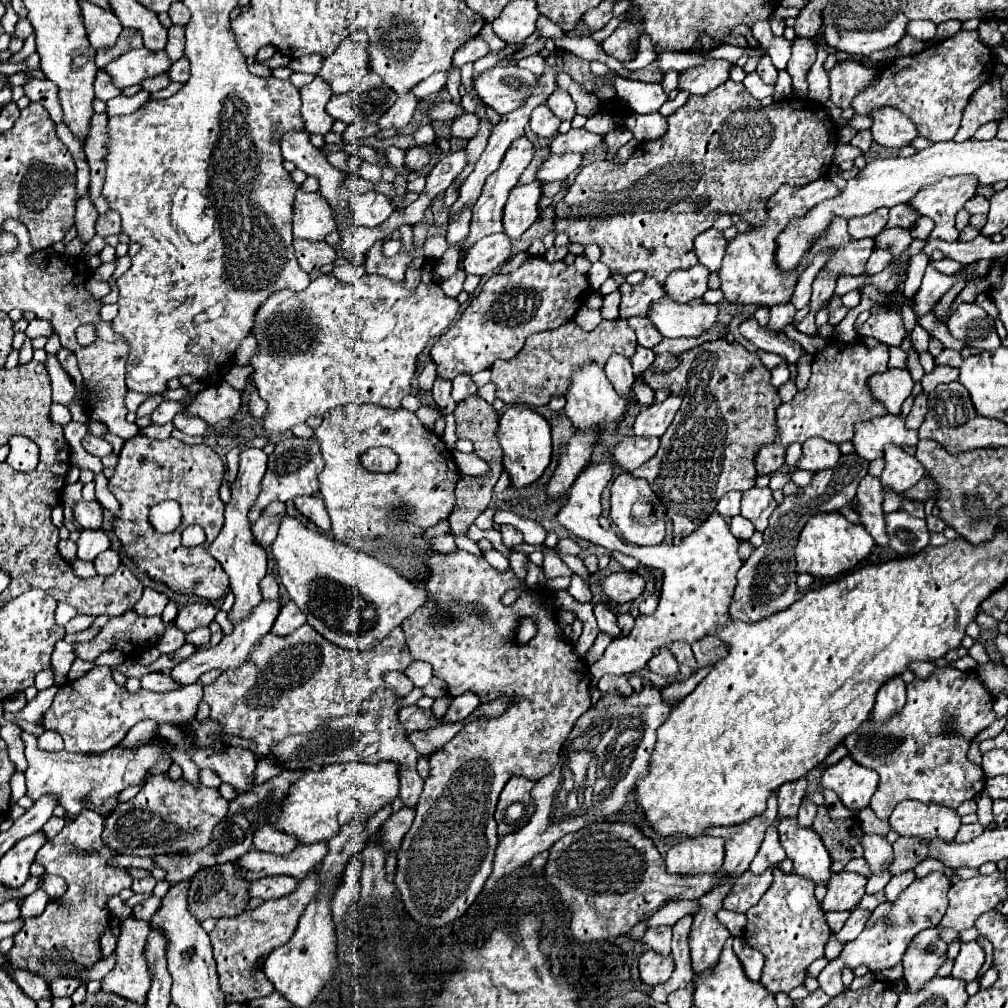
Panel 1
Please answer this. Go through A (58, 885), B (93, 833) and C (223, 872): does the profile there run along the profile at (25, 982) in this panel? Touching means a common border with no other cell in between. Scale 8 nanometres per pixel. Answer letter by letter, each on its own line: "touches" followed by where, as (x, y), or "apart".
A: apart
B: touches (32, 973)
C: apart

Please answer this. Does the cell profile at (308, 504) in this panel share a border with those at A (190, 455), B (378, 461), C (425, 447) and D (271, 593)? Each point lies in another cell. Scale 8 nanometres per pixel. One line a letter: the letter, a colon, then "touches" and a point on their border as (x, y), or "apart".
A: apart
B: apart
C: touches (326, 510)
D: apart

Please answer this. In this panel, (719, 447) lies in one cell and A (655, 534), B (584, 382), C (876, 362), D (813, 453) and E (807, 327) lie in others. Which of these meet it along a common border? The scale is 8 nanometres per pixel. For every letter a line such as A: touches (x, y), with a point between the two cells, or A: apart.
A: touches (652, 491)
B: touches (650, 458)
C: touches (768, 444)
D: apart
E: apart

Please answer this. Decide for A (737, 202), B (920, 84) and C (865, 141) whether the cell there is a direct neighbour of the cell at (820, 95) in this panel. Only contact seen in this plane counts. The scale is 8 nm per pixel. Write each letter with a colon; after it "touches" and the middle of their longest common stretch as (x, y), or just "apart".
A: touches (815, 101)
B: apart
C: apart

